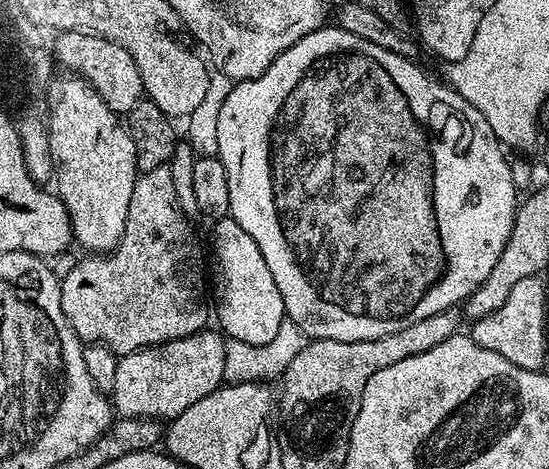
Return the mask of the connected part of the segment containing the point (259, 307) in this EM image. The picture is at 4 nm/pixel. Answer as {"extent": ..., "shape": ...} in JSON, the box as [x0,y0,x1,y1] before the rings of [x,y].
{"extent":[211,216,285,346],"shape":[[[226,216],[212,226],[211,286],[215,288],[213,304],[215,318],[220,324],[218,327],[226,337],[242,340],[243,343],[256,346],[267,344],[285,321],[282,293],[276,287],[275,278],[255,240],[251,240],[251,236],[239,227],[237,221]]]}

